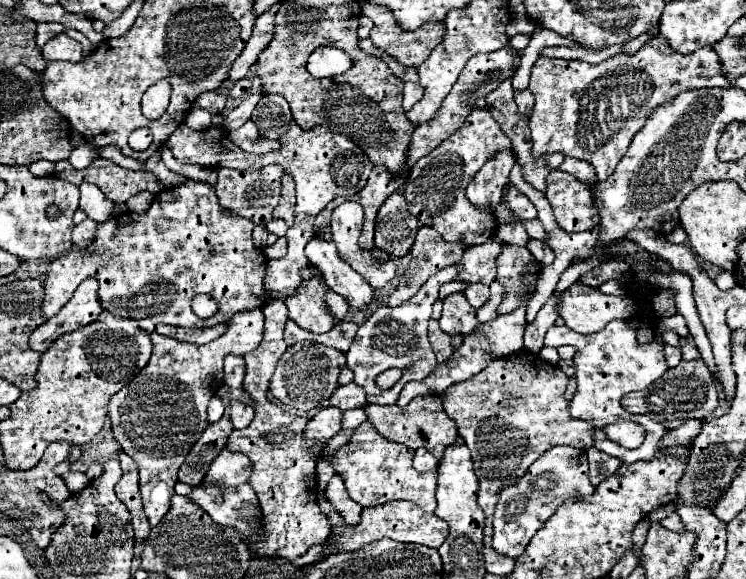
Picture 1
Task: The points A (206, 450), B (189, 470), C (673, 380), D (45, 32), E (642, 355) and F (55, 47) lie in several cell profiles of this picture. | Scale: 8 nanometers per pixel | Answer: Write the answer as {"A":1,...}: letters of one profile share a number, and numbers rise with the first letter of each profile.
{"A":1,"B":1,"C":2,"D":3,"E":4,"F":5}

